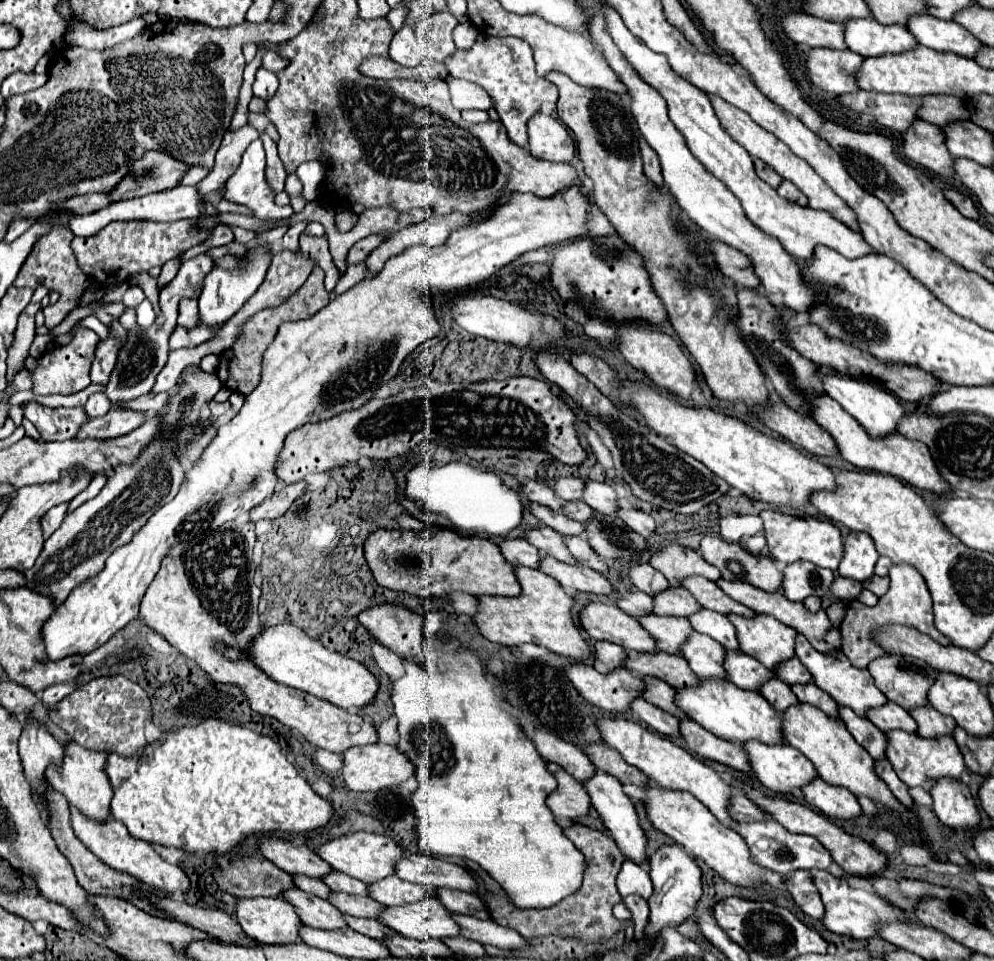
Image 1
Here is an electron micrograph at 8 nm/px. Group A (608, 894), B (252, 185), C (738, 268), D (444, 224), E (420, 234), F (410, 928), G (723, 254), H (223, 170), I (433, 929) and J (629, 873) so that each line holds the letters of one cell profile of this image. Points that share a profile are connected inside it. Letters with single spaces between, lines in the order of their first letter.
A
B
C G
D E
F I
H
J

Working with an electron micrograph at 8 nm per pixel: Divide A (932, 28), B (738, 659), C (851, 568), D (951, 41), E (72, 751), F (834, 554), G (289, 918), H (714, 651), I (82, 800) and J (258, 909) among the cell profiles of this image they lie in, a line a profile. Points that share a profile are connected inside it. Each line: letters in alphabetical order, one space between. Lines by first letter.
A D
B
C
E I
F
G J
H

